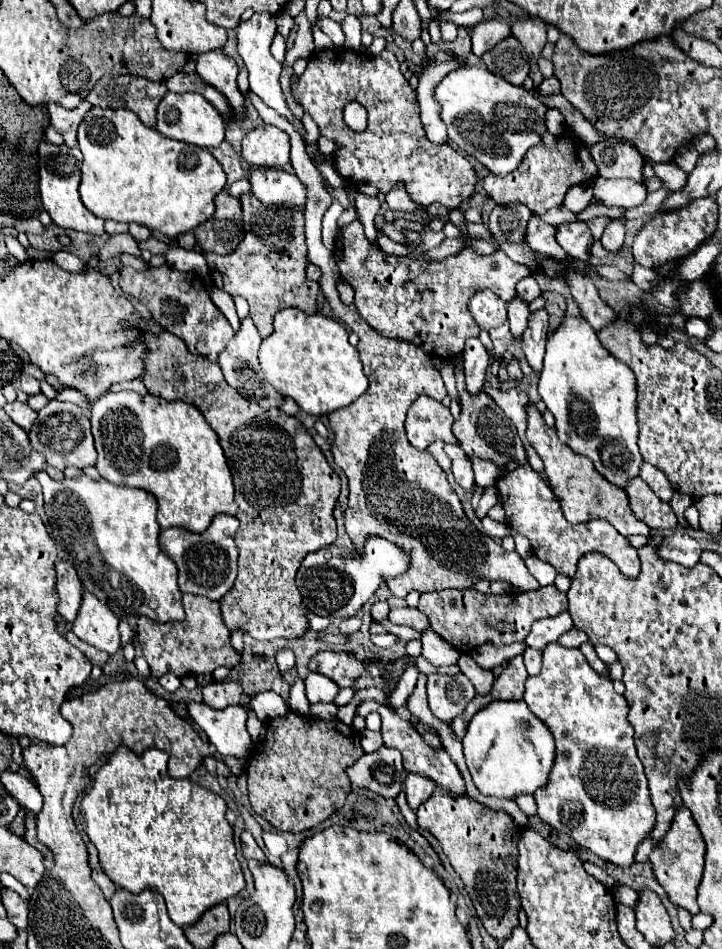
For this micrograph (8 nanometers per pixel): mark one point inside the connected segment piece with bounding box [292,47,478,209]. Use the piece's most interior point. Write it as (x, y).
(394, 146)

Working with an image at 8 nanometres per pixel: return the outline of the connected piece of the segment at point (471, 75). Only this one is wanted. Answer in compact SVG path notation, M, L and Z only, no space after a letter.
M460 67L450 71L436 87L436 99L442 105L442 121L448 125L450 141L478 159L494 175L508 175L518 169L526 153L540 145L542 133L548 131L548 105L538 101L532 91L494 77L488 69Z

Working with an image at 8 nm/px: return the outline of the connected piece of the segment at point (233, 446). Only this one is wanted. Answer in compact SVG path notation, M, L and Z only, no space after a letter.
M164 331L160 335L144 333L144 343L150 349L146 357L146 377L144 385L152 395L160 395L164 399L180 399L192 403L202 411L208 425L218 433L220 445L228 459L228 467L232 471L236 503L240 519L240 529L234 535L236 547L240 551L238 559L238 581L234 589L220 601L222 617L230 631L242 629L258 641L272 641L280 637L298 637L304 635L308 625L304 617L302 597L296 589L294 577L302 557L310 551L318 551L336 541L336 521L332 517L336 499L340 495L340 477L328 465L326 457L306 431L306 427L282 413L280 409L262 409L260 405L250 405L240 393L236 393L224 379L218 363L208 361L202 355L194 355L186 349L184 341L176 335Z

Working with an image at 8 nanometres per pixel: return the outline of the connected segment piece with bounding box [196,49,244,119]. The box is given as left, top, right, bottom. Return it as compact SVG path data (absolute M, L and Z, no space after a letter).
M214 49L210 53L202 53L196 57L198 61L198 75L212 87L216 87L220 93L224 93L230 99L230 105L236 109L234 119L244 115L244 97L236 85L238 77L238 65L232 57L228 57L222 49Z

